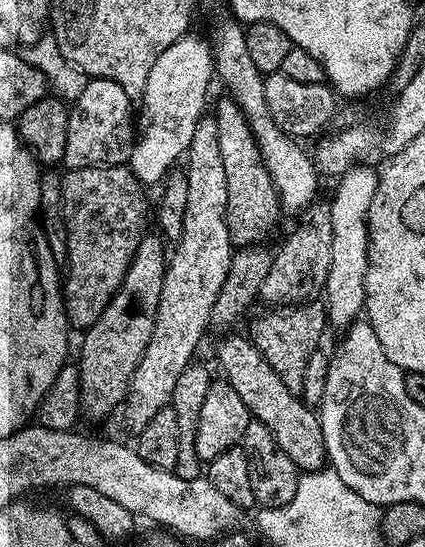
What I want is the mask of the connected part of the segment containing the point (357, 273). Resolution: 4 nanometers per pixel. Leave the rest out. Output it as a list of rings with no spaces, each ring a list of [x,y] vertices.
[[[350,167],[328,204],[332,215],[332,263],[328,271],[324,304],[331,326],[349,327],[359,320],[366,303],[366,276],[368,275],[368,207],[376,195],[378,173],[370,169]]]

